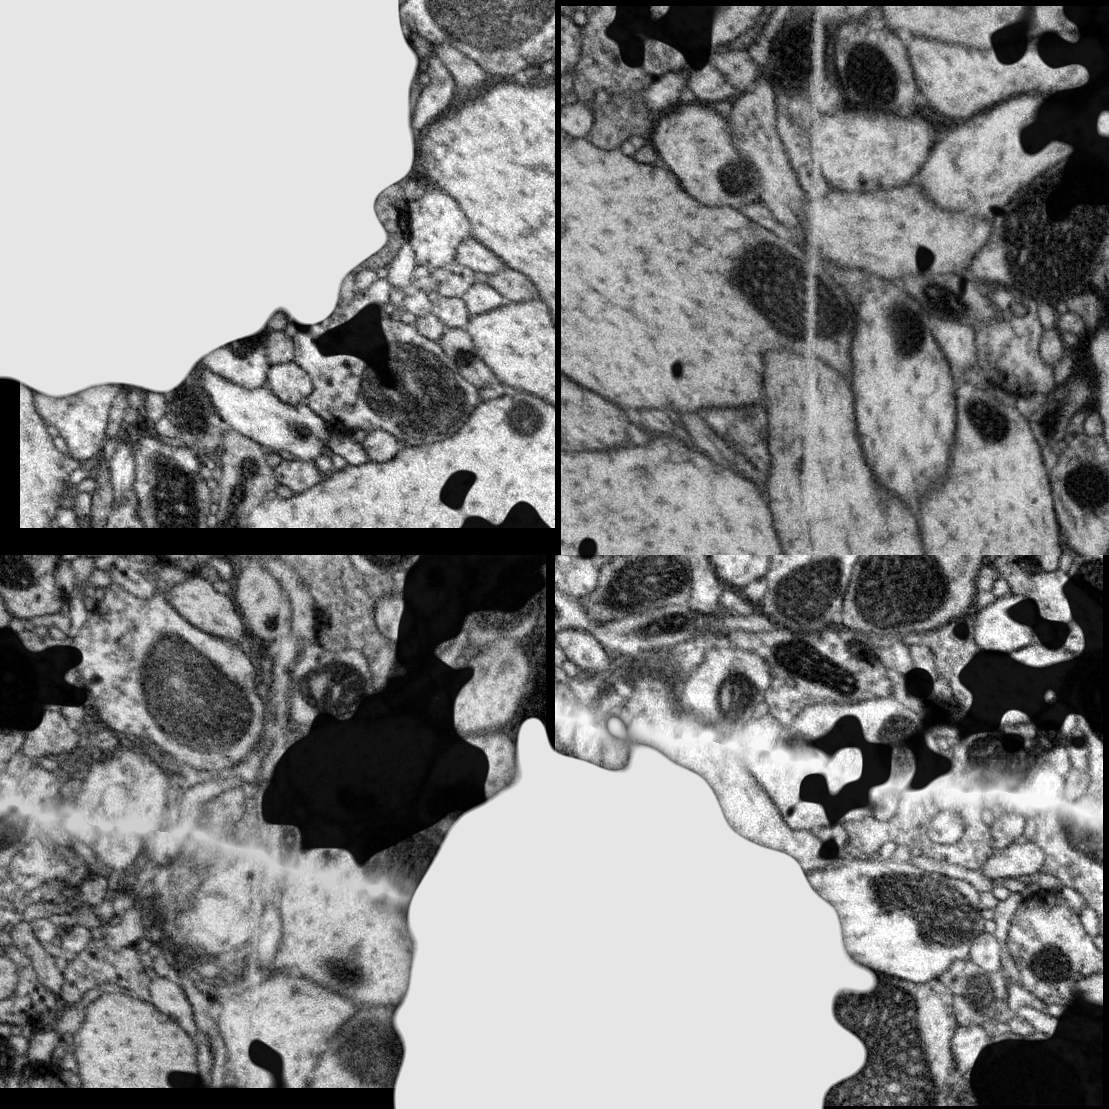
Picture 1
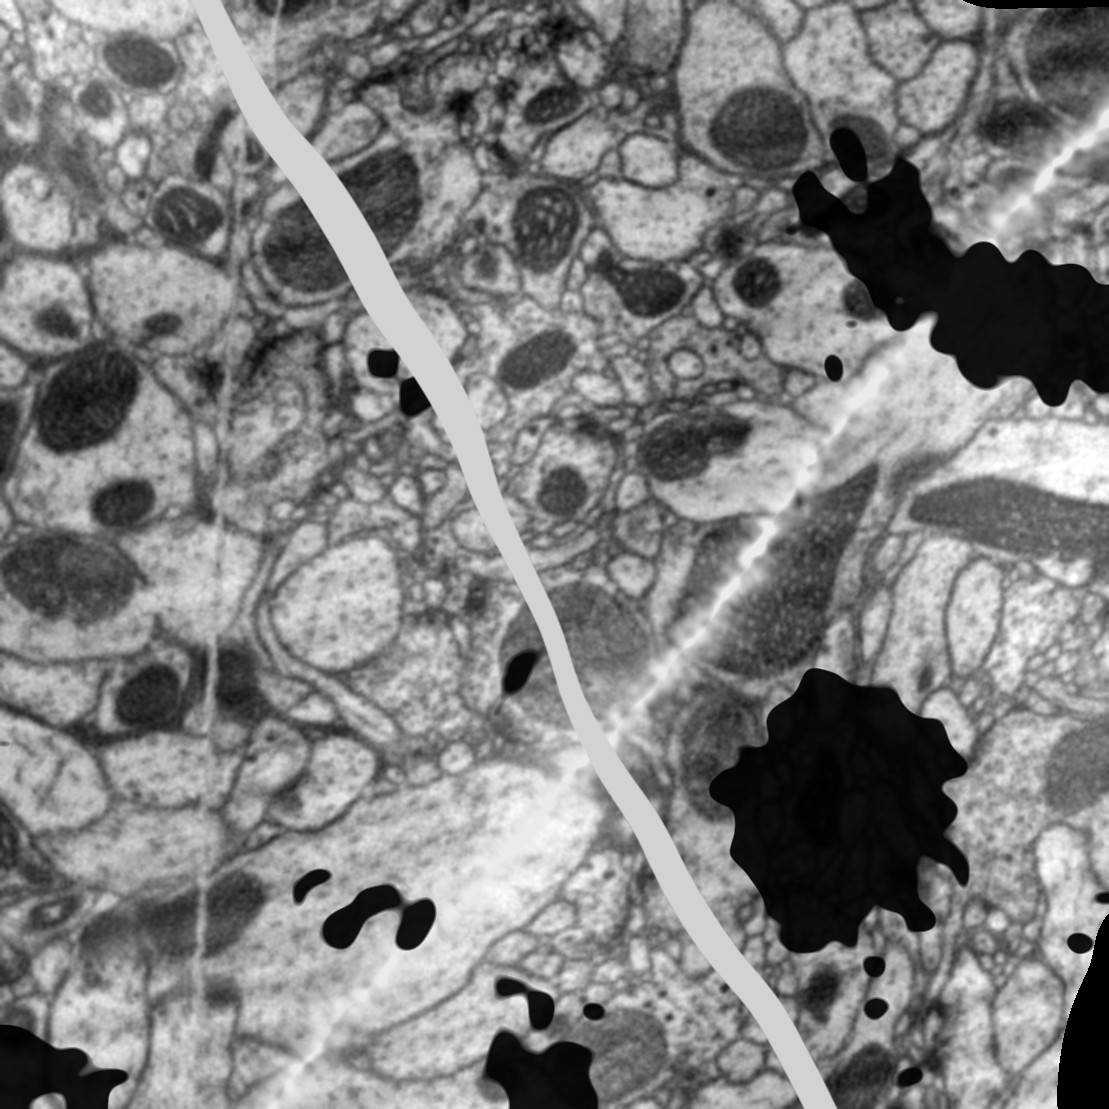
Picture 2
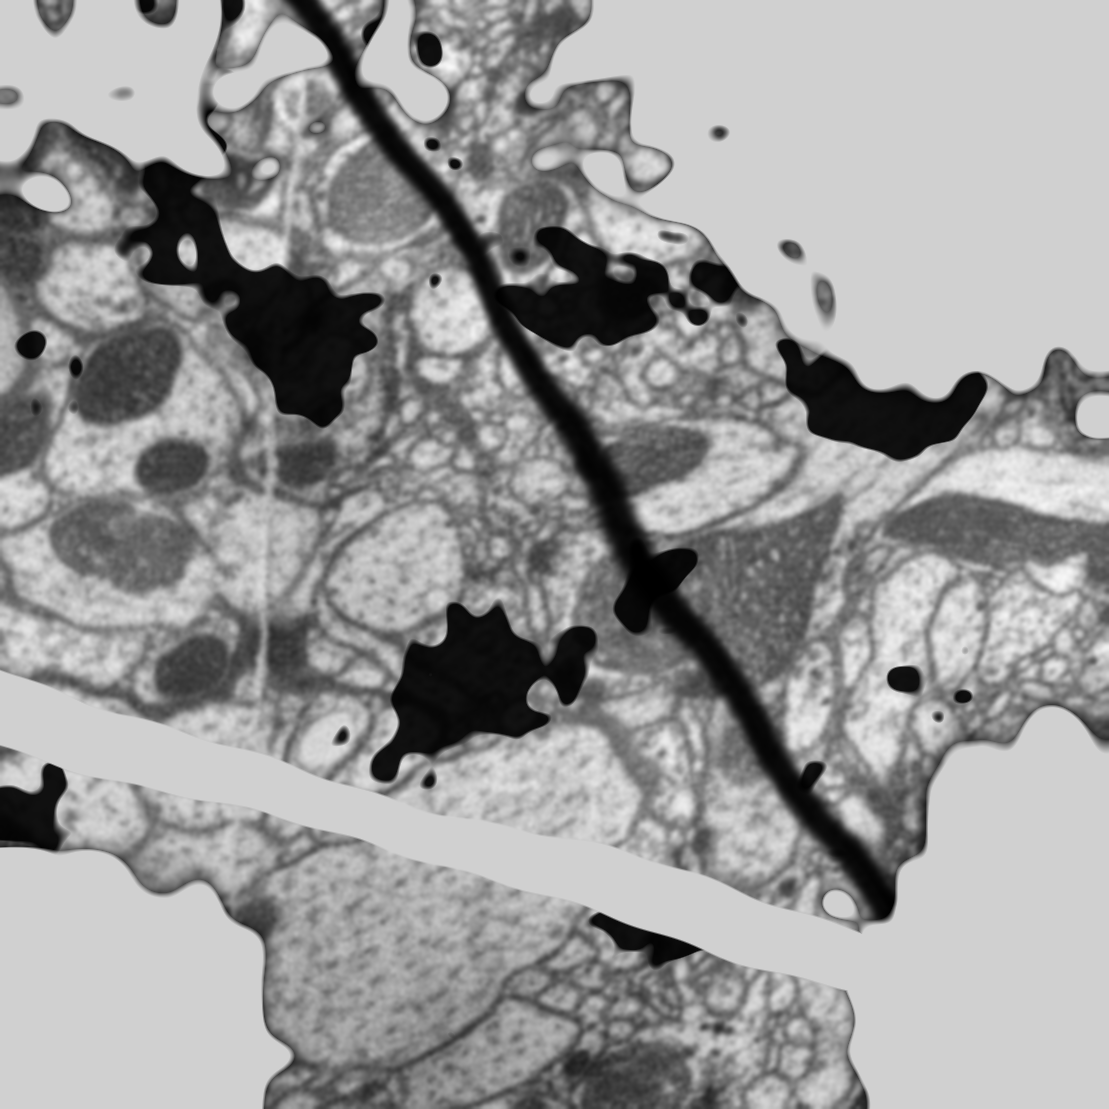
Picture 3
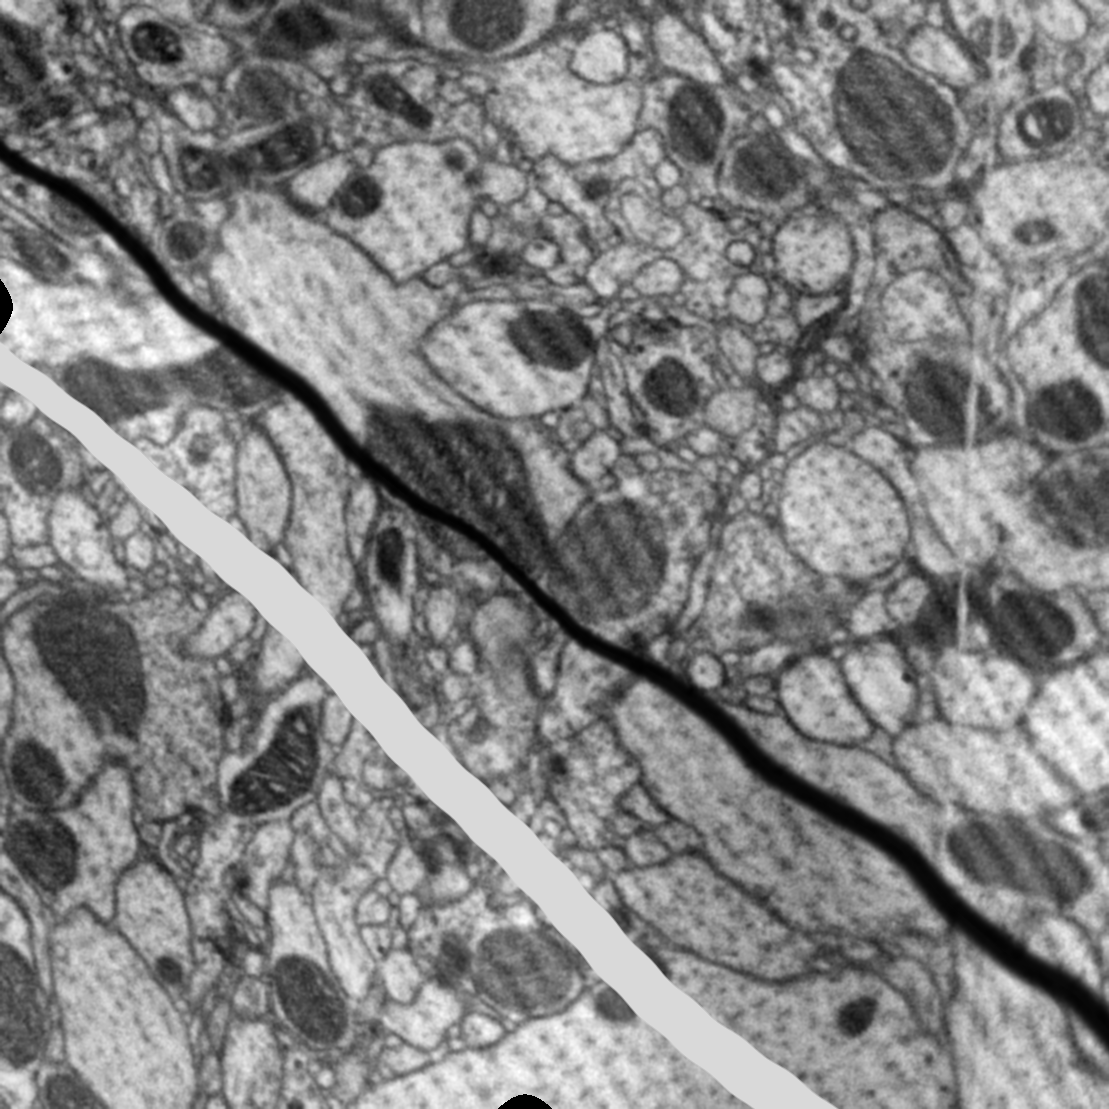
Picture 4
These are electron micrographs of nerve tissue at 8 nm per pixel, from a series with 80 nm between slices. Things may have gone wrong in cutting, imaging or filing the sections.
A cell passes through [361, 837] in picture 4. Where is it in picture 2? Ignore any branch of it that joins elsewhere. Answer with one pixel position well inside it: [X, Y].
[835, 957]

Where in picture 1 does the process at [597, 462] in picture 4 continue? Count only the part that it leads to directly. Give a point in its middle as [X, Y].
[966, 1044]

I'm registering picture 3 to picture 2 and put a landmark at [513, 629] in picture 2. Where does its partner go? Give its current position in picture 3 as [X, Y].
[582, 579]

